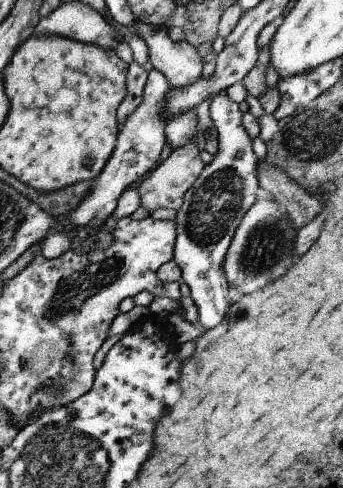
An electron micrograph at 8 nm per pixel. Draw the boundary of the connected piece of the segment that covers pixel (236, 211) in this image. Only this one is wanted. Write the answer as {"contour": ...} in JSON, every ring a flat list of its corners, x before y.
{"contour":[[225,88,211,99,209,118,217,134,217,152,187,188,174,220,176,238,172,260,181,271,181,281,187,285,197,310,197,321,205,331,223,320,231,304,222,270,223,258,243,214,255,202,255,190,259,188,255,176,258,159,243,129,242,115,239,104,227,97]]}

